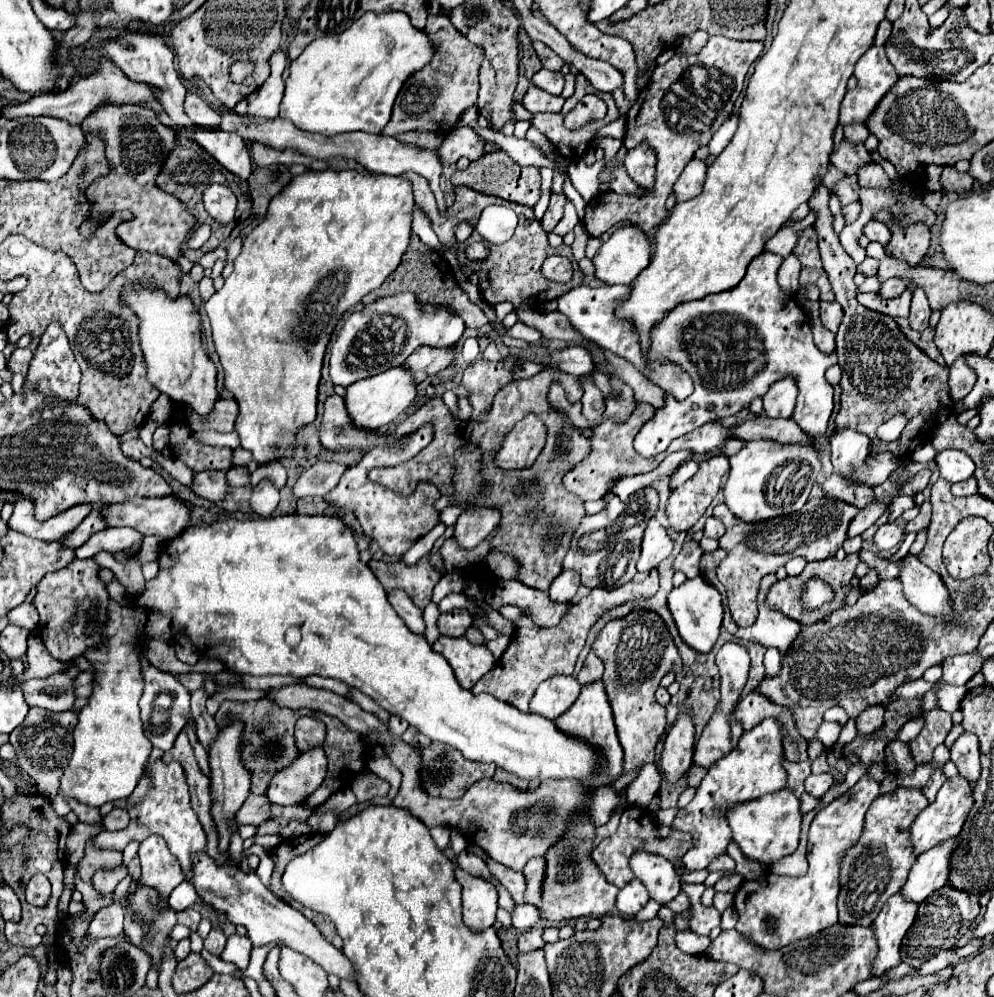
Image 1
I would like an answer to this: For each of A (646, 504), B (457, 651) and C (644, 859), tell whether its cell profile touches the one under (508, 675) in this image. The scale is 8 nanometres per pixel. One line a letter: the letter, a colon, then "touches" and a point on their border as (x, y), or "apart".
A: touches (613, 587)
B: touches (483, 675)
C: apart

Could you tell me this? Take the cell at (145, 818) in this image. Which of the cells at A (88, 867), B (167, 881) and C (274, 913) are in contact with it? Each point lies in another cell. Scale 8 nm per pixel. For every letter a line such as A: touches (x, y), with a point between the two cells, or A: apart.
A: touches (103, 847)
B: touches (169, 850)
C: touches (192, 862)

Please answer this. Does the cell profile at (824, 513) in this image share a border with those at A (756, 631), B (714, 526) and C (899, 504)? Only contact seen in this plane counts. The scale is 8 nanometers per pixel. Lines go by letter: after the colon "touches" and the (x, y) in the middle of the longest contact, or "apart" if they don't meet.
A: touches (741, 625)
B: touches (722, 523)
C: apart

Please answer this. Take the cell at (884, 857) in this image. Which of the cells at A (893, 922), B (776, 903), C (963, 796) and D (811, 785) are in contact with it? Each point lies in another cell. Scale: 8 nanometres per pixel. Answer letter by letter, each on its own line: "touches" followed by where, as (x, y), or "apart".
A: touches (884, 904)
B: touches (845, 855)
C: touches (911, 825)
D: apart

